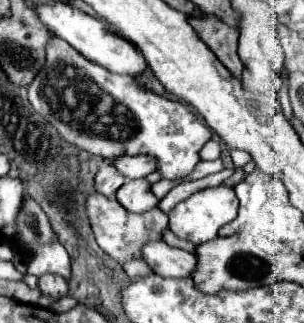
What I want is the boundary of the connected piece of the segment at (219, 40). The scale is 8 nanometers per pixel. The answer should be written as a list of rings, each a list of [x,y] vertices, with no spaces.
[[[204,16],[204,18],[188,18],[188,22],[194,26],[198,36],[212,48],[212,52],[218,56],[218,60],[236,76],[242,76],[244,64],[238,56],[238,30],[224,24],[216,16]]]

